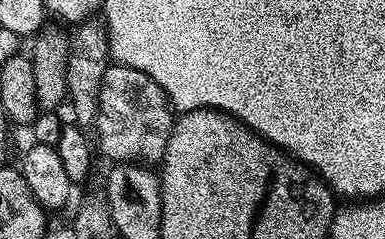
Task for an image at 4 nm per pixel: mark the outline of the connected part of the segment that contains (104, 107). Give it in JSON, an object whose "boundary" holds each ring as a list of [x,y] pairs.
{"boundary":[[[112,63],[107,66],[104,73],[104,78],[101,80],[100,89],[97,91],[97,115],[94,122],[94,130],[96,129],[96,137],[94,133],[94,141],[100,149],[109,157],[109,162],[112,163],[159,163],[164,159],[164,152],[166,151],[166,143],[170,139],[170,131],[172,130],[172,122],[174,120],[174,110],[168,104],[168,96],[162,91],[162,87],[158,87],[158,83],[154,83],[154,79],[150,79],[150,75],[146,75],[142,71],[138,71],[129,65],[122,65],[119,63]]]}

